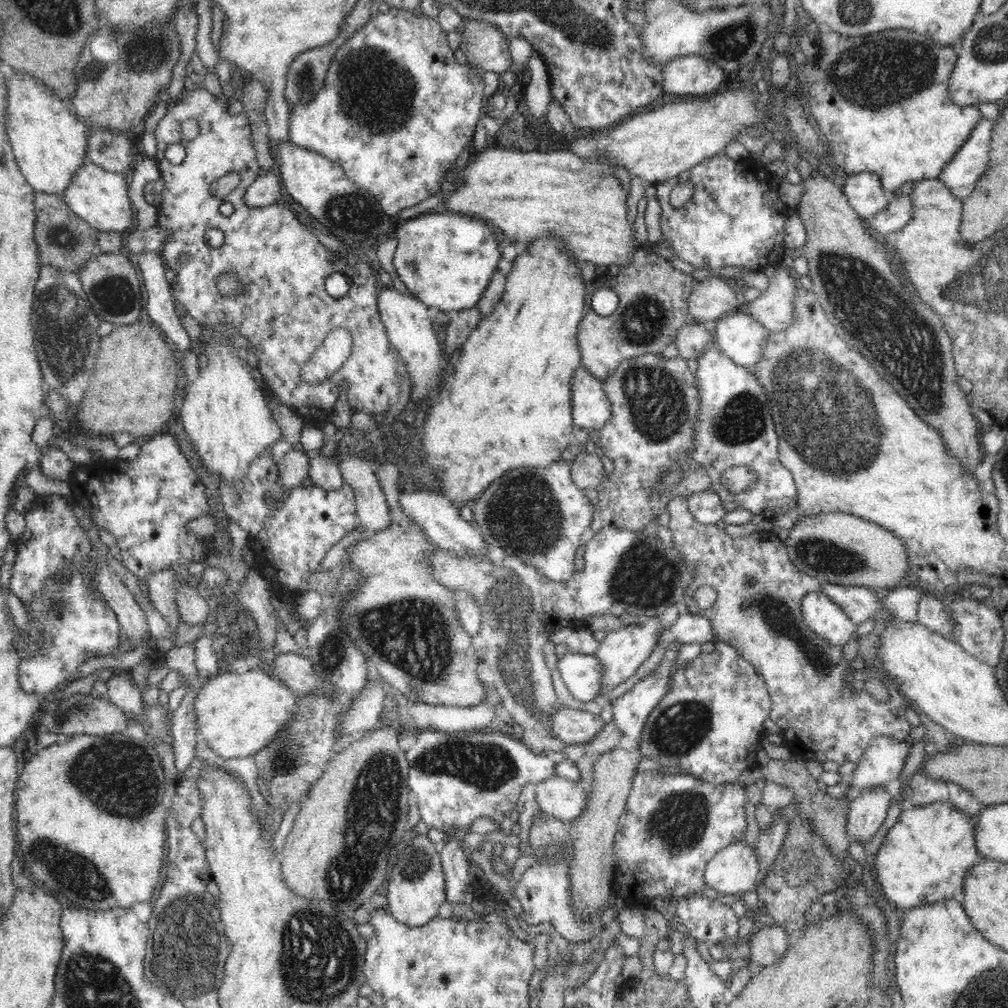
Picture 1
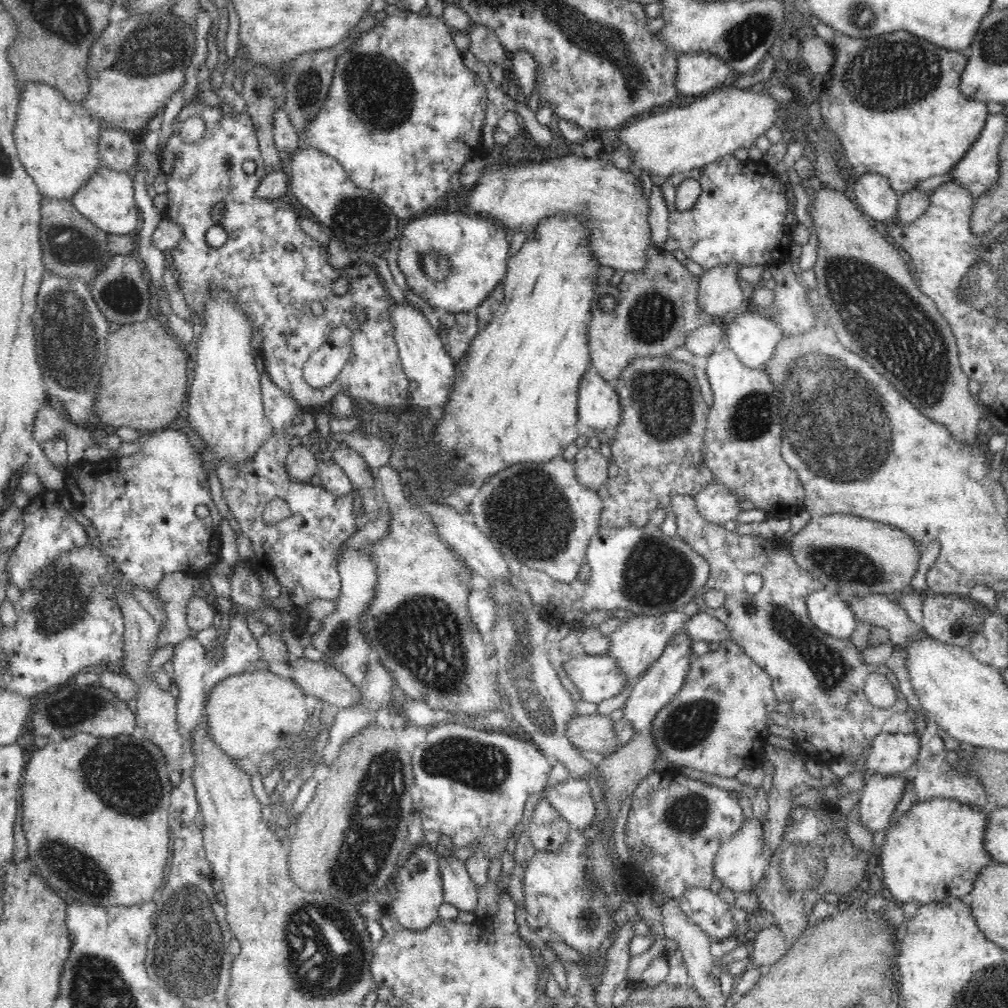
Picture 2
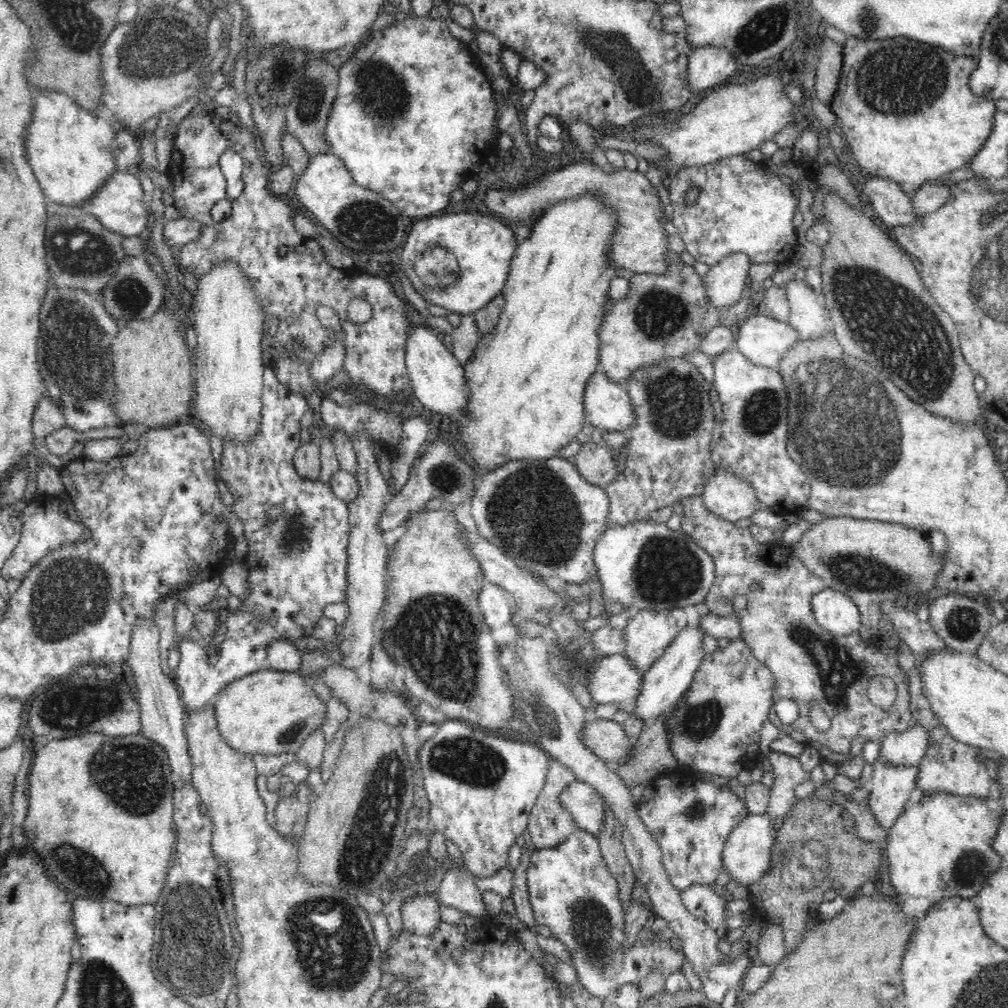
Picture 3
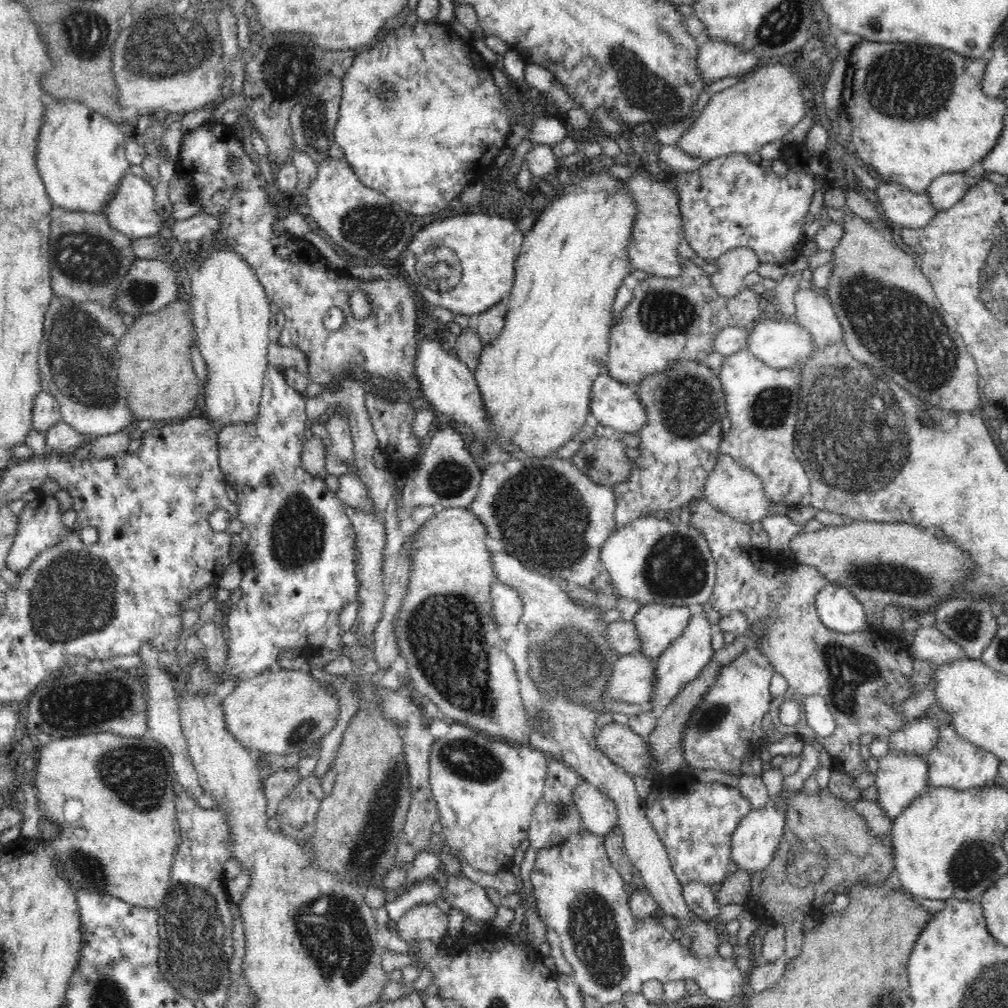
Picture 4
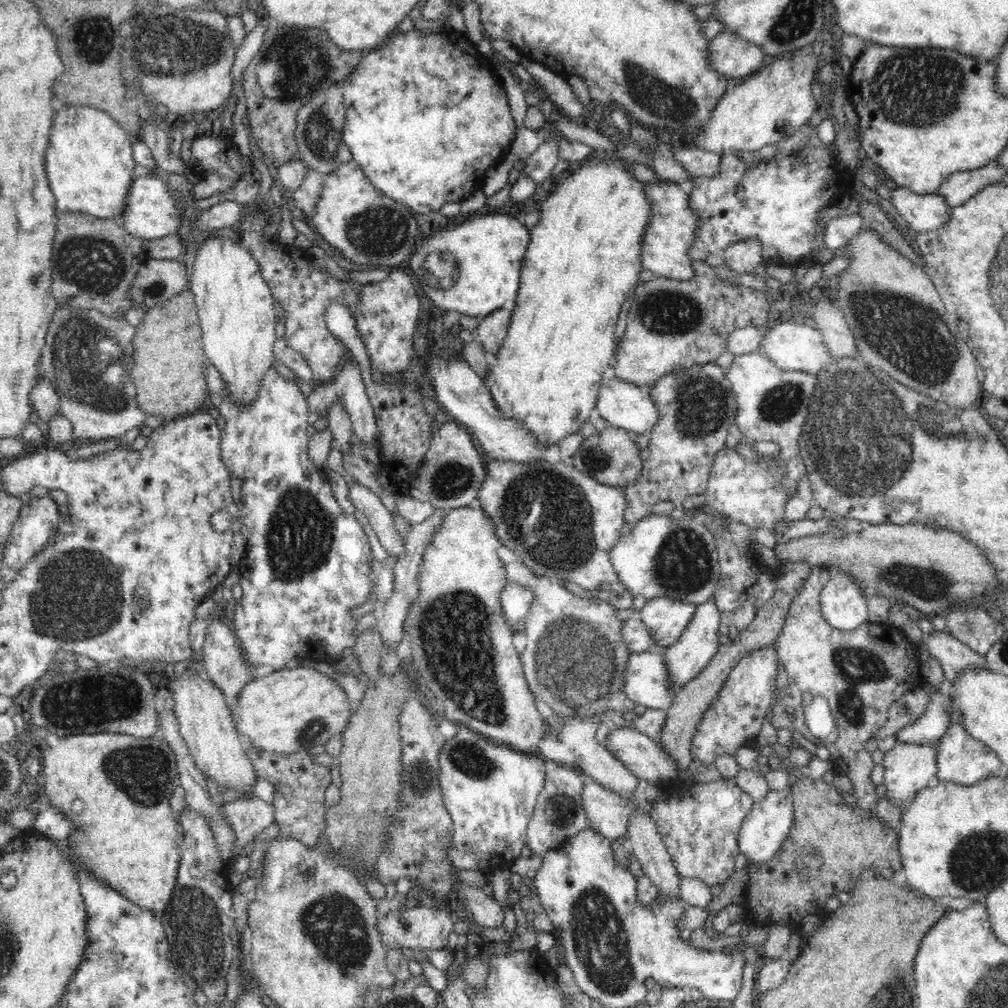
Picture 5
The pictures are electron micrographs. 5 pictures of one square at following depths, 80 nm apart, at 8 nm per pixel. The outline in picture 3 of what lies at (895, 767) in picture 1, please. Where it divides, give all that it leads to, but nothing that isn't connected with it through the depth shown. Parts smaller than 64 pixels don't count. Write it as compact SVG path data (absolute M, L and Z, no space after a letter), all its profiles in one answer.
M915 724L906 732L885 734L878 740L879 755L876 760L894 766L919 766L929 745L929 732Z

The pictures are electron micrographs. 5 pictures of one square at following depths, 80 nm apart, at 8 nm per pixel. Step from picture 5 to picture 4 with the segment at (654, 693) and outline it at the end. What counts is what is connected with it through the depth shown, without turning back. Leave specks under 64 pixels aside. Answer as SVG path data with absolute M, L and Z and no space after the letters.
M642 652L620 655L612 665L603 698L646 708L651 703L653 682L657 679L654 671L655 659L646 658Z

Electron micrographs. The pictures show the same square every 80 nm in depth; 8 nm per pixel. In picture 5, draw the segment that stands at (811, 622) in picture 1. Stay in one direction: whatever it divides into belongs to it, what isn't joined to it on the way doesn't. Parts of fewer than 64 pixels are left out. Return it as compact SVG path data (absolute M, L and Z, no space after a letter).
M843 572L825 583L819 599L822 617L838 630L854 630L869 621L866 596Z

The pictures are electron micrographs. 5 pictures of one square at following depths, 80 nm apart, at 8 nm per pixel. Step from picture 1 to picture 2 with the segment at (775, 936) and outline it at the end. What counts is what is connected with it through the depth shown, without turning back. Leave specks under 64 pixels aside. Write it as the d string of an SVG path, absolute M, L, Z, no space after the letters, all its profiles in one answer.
M776 924L761 929L754 941L754 952L750 957L751 966L769 968L787 954L785 936Z

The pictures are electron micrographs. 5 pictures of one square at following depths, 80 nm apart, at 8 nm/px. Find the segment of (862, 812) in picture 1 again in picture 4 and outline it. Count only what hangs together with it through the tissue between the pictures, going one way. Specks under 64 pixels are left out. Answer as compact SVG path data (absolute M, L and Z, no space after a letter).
M889 752L878 759L875 778L878 798L875 801L878 802L890 821L894 821L899 815L902 815L905 808L910 806L910 803L928 788L928 771L929 766L925 761L925 755Z

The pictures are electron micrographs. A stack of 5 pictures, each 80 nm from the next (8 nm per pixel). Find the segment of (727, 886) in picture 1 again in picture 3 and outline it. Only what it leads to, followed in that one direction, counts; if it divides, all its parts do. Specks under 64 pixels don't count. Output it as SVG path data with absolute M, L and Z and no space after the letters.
M768 813L766 815L748 814L747 818L744 818L740 825L730 833L722 859L724 859L723 870L728 872L732 881L749 888L766 875L771 862L772 846L780 830L774 822L776 821Z

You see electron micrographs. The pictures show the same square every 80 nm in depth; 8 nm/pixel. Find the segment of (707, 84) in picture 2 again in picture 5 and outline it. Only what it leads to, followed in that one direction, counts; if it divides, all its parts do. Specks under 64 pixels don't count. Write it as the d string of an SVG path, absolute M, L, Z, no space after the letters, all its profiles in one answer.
M720 32L709 42L709 62L727 78L745 79L762 68L766 58L762 48L742 40L737 34Z

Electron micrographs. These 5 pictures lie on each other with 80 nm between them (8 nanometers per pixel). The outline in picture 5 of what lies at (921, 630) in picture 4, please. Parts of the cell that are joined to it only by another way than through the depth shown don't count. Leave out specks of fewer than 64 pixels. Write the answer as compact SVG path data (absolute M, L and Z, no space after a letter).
M945 630L924 634L918 647L919 654L928 650L929 656L936 658L945 671L945 681L949 684L952 684L966 667L970 667L970 670L975 670L976 667L988 669L984 656L976 654L969 646Z

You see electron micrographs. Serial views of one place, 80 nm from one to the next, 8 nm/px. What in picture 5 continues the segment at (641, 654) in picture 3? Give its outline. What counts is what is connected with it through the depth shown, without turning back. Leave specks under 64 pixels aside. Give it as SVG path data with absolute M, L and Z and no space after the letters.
M653 598L639 611L638 618L648 627L658 651L663 651L680 638L694 618L696 608L693 602Z

